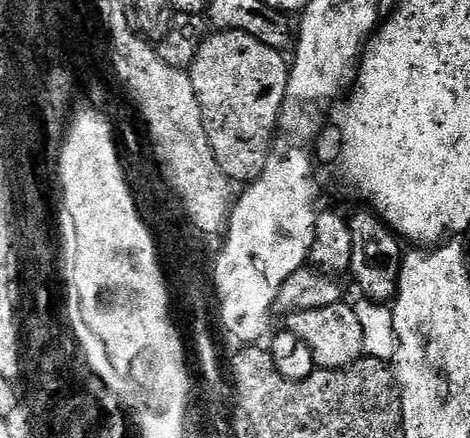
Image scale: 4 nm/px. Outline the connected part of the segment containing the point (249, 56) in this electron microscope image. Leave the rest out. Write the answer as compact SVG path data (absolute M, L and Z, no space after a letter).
M214 30L207 33L200 44L196 60L192 60L188 73L196 92L196 100L202 109L204 132L208 132L208 144L212 144L216 164L220 164L231 183L253 182L260 176L260 172L264 172L264 164L268 160L270 148L274 145L276 131L280 126L282 105L290 79L287 55L256 40L256 36L248 36L235 30Z

